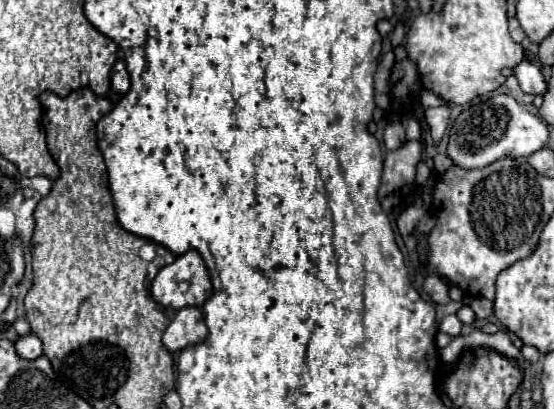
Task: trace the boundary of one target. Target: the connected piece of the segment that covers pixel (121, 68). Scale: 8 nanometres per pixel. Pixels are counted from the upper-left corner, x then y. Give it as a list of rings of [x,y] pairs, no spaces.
[[[116,61],[116,65],[112,67],[110,85],[112,85],[114,93],[126,93],[130,89],[130,77],[128,77],[124,61]]]

